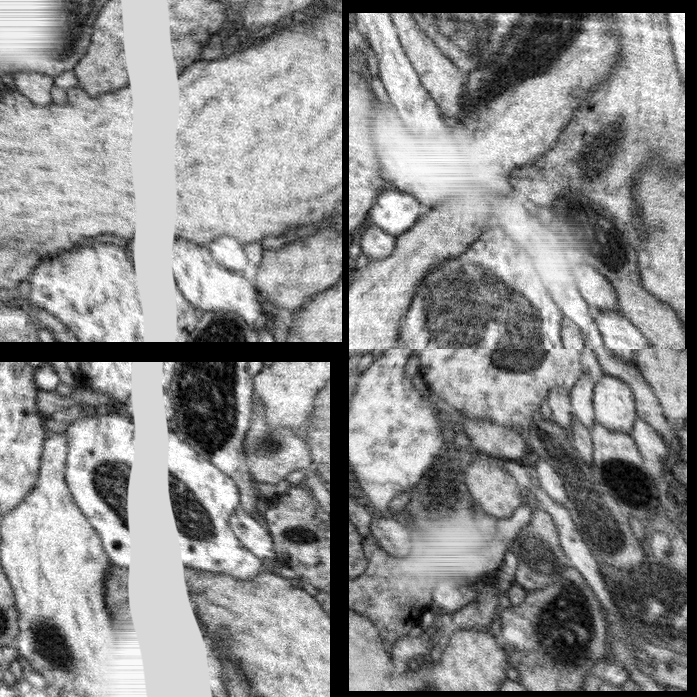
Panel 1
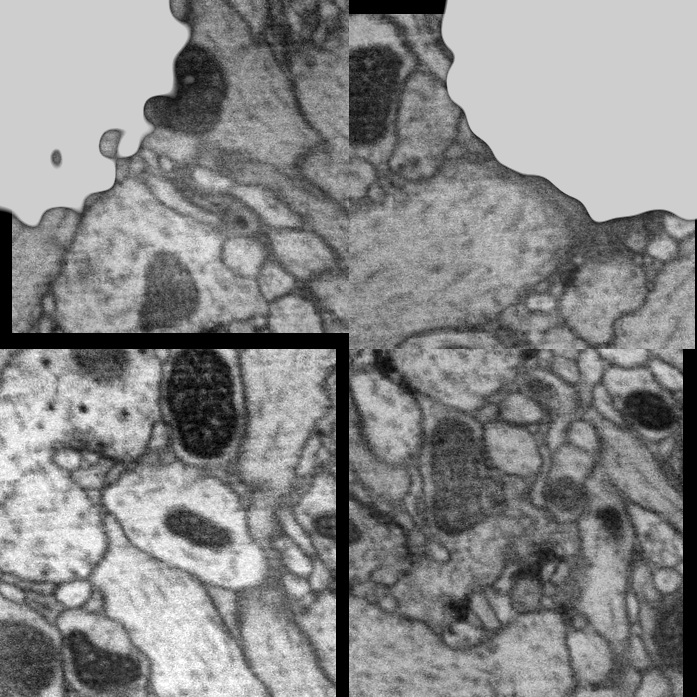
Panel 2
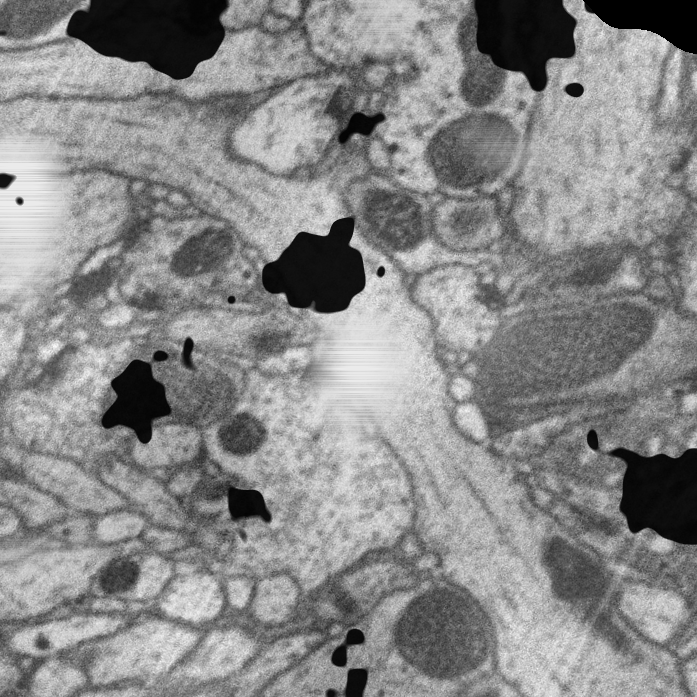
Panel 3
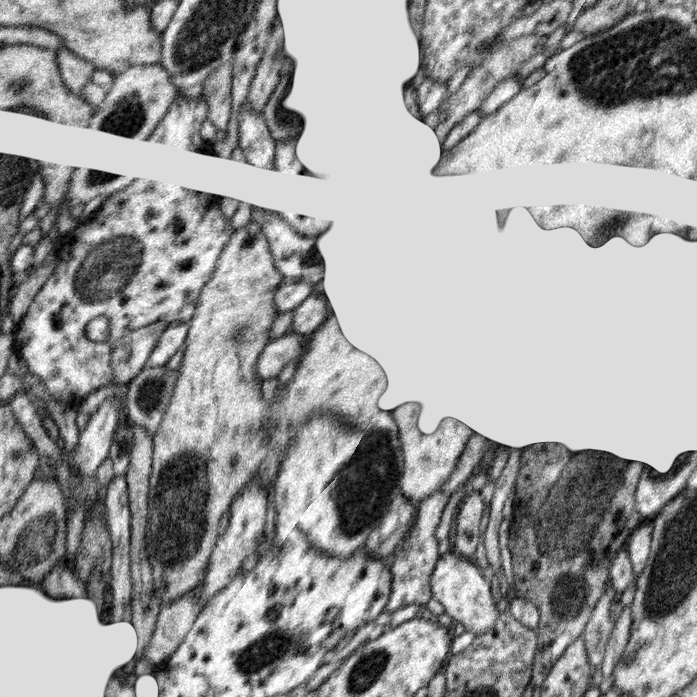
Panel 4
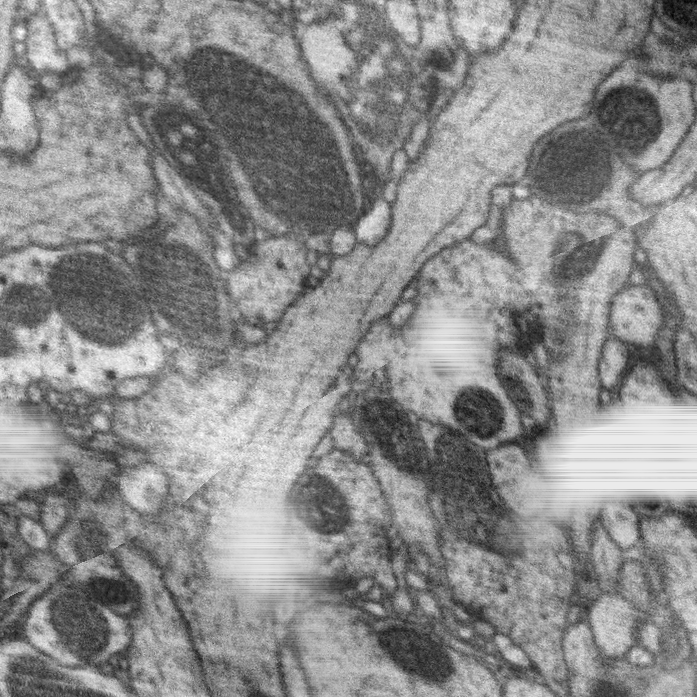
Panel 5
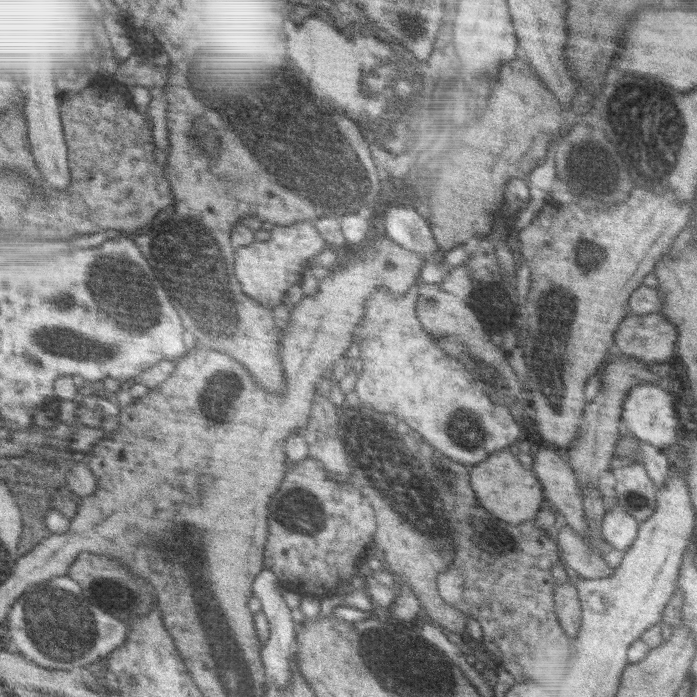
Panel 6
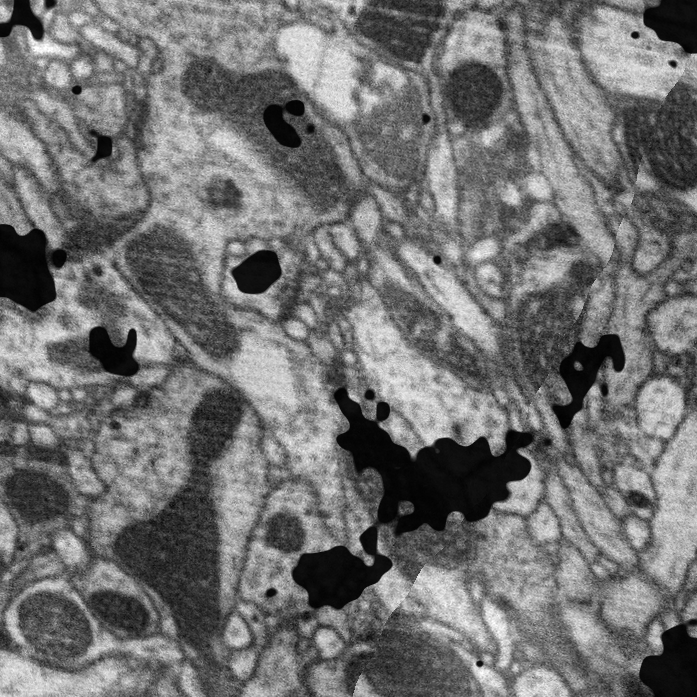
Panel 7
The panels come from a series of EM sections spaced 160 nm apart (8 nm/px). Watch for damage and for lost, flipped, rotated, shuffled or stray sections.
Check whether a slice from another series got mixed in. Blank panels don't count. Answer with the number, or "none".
4

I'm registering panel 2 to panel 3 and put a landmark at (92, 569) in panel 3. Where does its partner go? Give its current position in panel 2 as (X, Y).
(661, 437)

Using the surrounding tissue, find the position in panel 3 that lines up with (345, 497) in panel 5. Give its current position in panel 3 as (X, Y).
(206, 277)

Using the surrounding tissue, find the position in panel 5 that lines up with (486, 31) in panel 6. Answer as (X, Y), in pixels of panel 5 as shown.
(478, 33)

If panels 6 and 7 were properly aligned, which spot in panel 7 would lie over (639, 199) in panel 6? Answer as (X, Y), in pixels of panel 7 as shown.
(663, 191)

